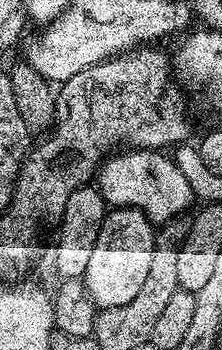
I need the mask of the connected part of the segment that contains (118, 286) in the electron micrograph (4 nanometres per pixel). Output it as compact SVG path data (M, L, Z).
M118 207L106 214L84 277L98 308L127 305L139 297L139 289L143 289L143 281L147 281L147 273L151 273L151 257L156 247L155 224L139 209Z

